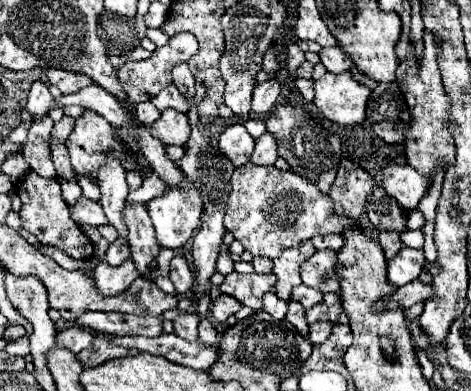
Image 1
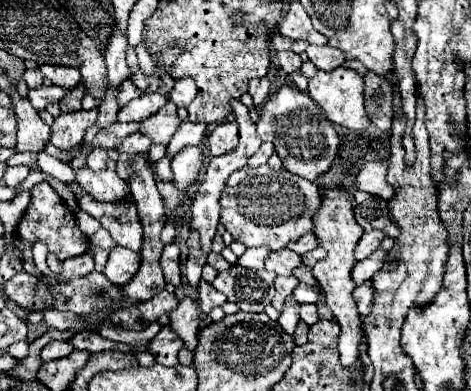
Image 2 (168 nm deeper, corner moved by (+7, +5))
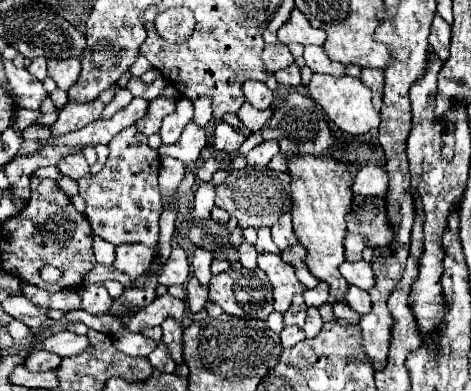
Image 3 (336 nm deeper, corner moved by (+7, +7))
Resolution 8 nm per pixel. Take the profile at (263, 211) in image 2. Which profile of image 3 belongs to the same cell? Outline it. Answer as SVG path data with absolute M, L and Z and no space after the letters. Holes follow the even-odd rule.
M244 167L240 171L232 171L222 185L216 189L216 205L228 211L230 217L238 221L240 229L272 229L272 225L286 213L292 211L292 191L290 191L292 175L276 173L268 167L252 169Z

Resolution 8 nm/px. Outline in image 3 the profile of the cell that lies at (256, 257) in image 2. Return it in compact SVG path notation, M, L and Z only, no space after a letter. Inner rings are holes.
M260 229L260 231L258 231L256 251L258 251L258 253L280 253L280 251L276 249L276 243L272 241L270 229Z

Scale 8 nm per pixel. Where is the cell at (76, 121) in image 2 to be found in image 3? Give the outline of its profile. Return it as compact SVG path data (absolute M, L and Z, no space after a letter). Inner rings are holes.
M96 99L90 103L76 103L76 101L68 101L64 105L64 109L58 113L58 121L52 125L52 137L62 137L66 133L78 131L82 127L86 127L88 123L96 121L102 113L104 105Z

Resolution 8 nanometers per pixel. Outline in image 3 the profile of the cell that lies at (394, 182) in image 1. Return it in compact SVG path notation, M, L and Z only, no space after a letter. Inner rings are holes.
M366 165L356 173L352 191L358 195L372 195L372 197L386 197L388 191L388 173L384 167Z

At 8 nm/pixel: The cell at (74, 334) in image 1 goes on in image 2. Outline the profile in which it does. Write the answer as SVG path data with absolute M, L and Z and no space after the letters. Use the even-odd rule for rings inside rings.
M52 341L48 343L48 347L42 349L42 361L52 361L52 359L60 359L60 357L68 357L74 351L74 347L68 341Z

